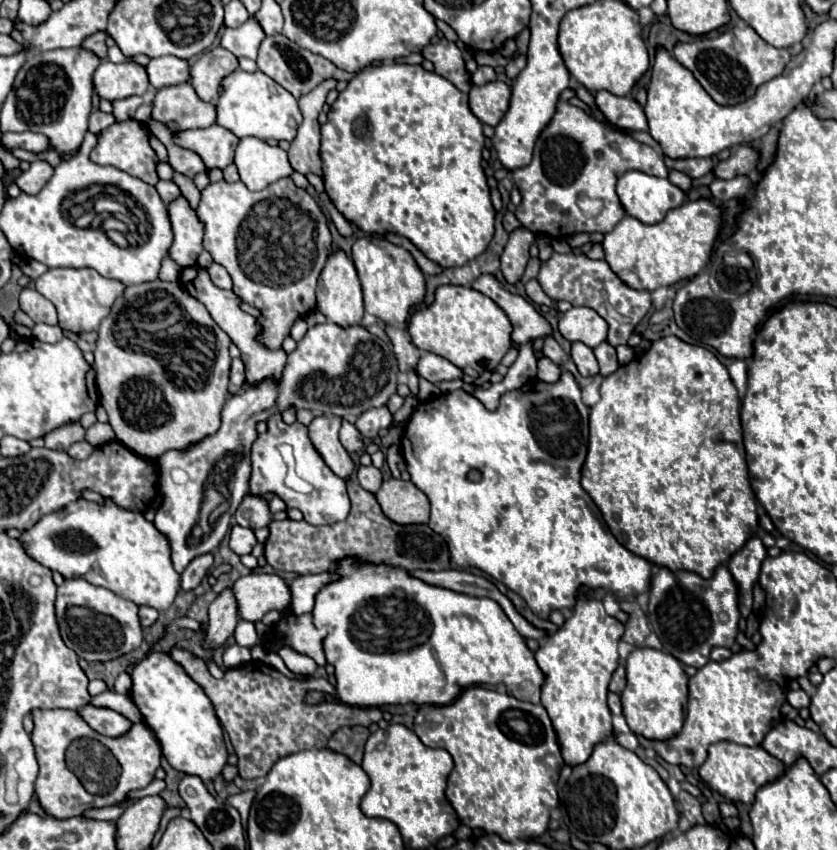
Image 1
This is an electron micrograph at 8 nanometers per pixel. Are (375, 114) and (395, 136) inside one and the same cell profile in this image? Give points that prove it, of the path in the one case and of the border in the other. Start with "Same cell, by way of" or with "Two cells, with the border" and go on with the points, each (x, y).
Same cell, by way of (384, 127)

